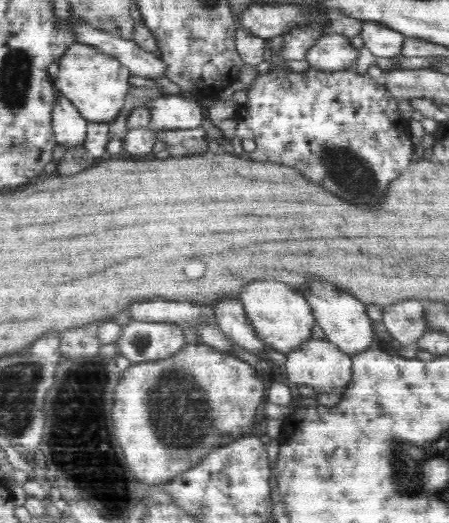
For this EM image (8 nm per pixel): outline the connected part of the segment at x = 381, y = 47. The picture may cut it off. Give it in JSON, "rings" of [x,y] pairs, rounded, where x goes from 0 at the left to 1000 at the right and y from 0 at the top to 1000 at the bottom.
{"rings":[[[808,42],[804,73],[811,90],[840,111],[884,109],[898,94],[900,67],[835,42]]]}

